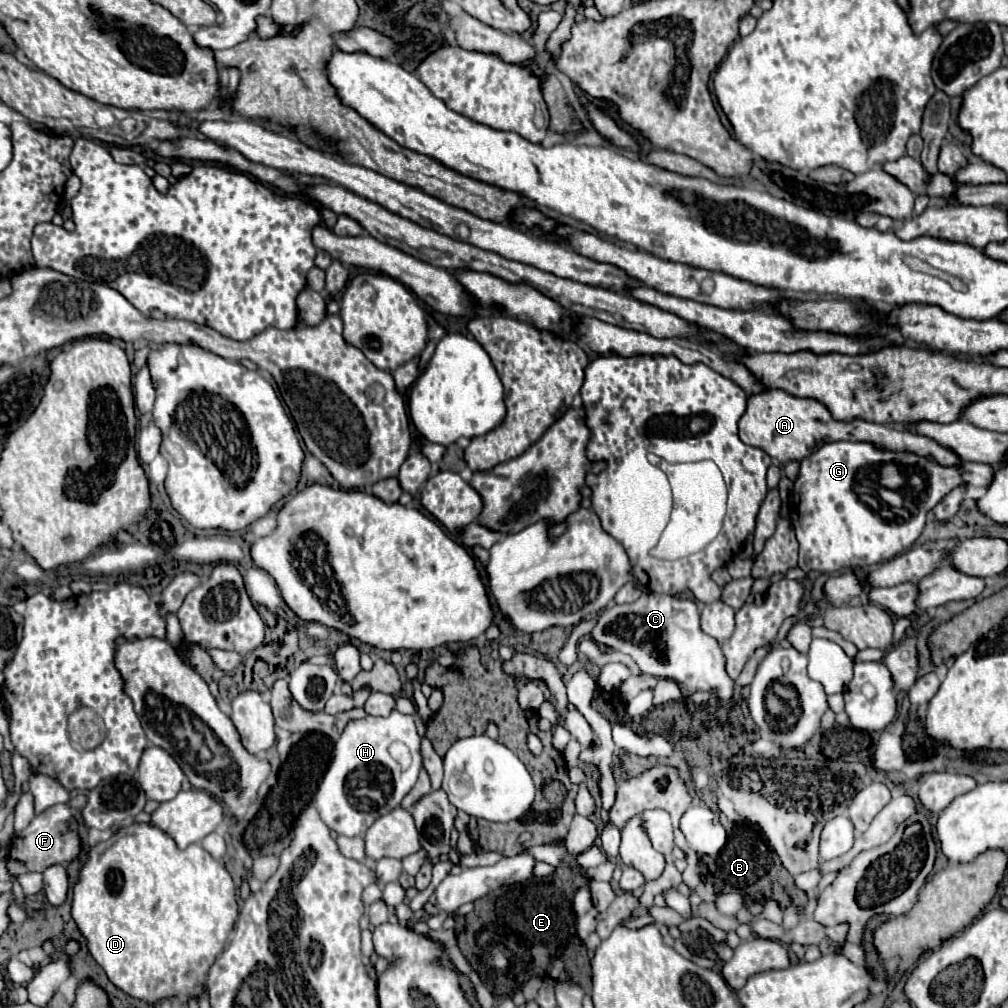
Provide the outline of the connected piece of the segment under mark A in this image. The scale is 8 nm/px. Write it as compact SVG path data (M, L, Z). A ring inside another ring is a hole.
M765 389L747 399L747 409L745 409L743 417L739 419L739 437L743 443L763 449L771 459L785 465L789 461L801 461L811 451L815 451L821 443L825 443L829 439L829 423L833 423L833 417L823 403L819 403L815 399L795 397L783 389Z

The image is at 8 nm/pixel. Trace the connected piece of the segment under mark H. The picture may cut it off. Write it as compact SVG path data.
M393 709L389 717L367 715L359 721L349 721L343 735L337 739L333 747L331 765L325 771L315 791L315 805L321 815L321 821L329 829L337 831L339 835L349 835L349 837L363 835L381 815L401 805L403 797L413 789L421 767L423 767L421 735L417 733L415 721L411 715L403 715L397 709Z

